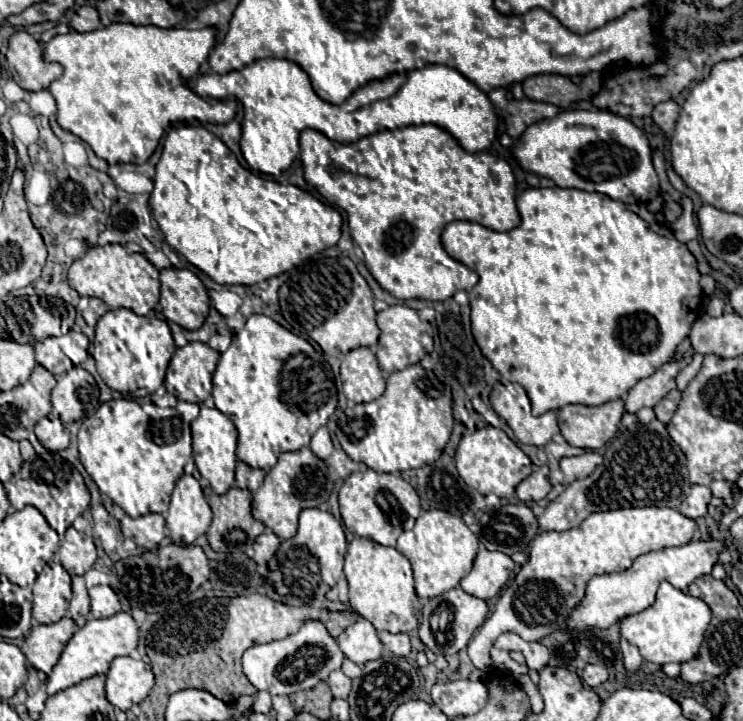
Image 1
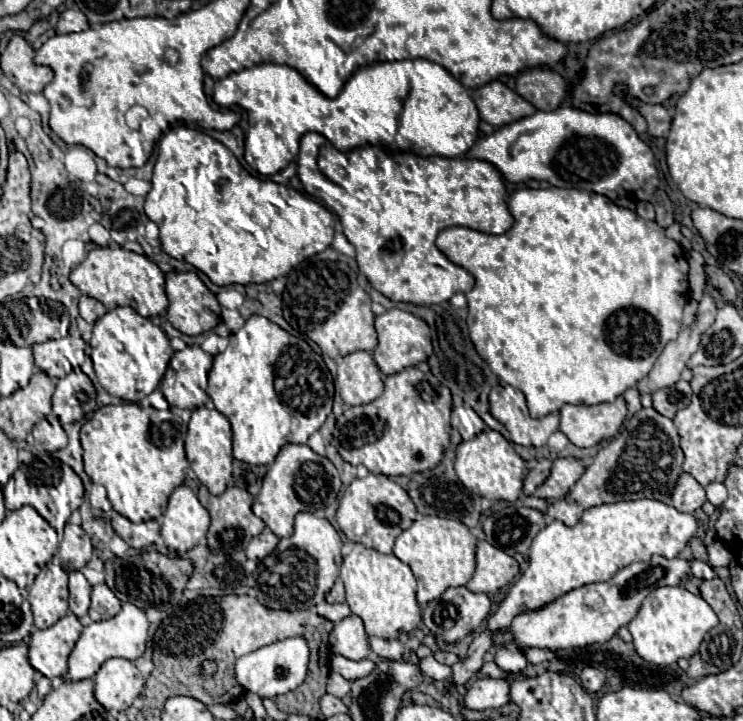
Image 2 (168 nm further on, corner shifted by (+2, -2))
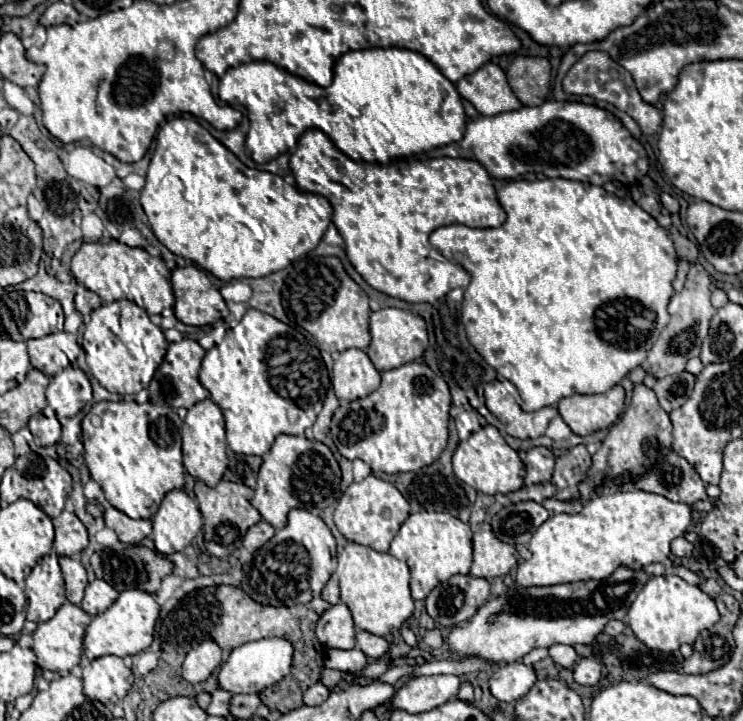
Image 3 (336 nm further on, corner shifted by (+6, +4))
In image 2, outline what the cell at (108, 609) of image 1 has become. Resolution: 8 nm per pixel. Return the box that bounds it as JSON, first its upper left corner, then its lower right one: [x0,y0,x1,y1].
[90,584,120,620]

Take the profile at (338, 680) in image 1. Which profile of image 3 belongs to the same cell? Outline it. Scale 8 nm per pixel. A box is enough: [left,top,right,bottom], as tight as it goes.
[320,668,342,690]

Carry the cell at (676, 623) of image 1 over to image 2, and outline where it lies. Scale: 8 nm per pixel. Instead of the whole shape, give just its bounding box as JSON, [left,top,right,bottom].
[628,586,718,664]

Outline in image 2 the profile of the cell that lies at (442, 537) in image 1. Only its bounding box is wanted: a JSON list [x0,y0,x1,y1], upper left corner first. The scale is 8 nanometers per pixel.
[394,516,476,604]

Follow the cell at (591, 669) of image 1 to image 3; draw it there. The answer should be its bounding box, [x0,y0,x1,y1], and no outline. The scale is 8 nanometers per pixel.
[572,658,602,686]

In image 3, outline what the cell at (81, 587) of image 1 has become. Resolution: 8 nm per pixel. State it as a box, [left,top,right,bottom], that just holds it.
[60,558,88,606]

